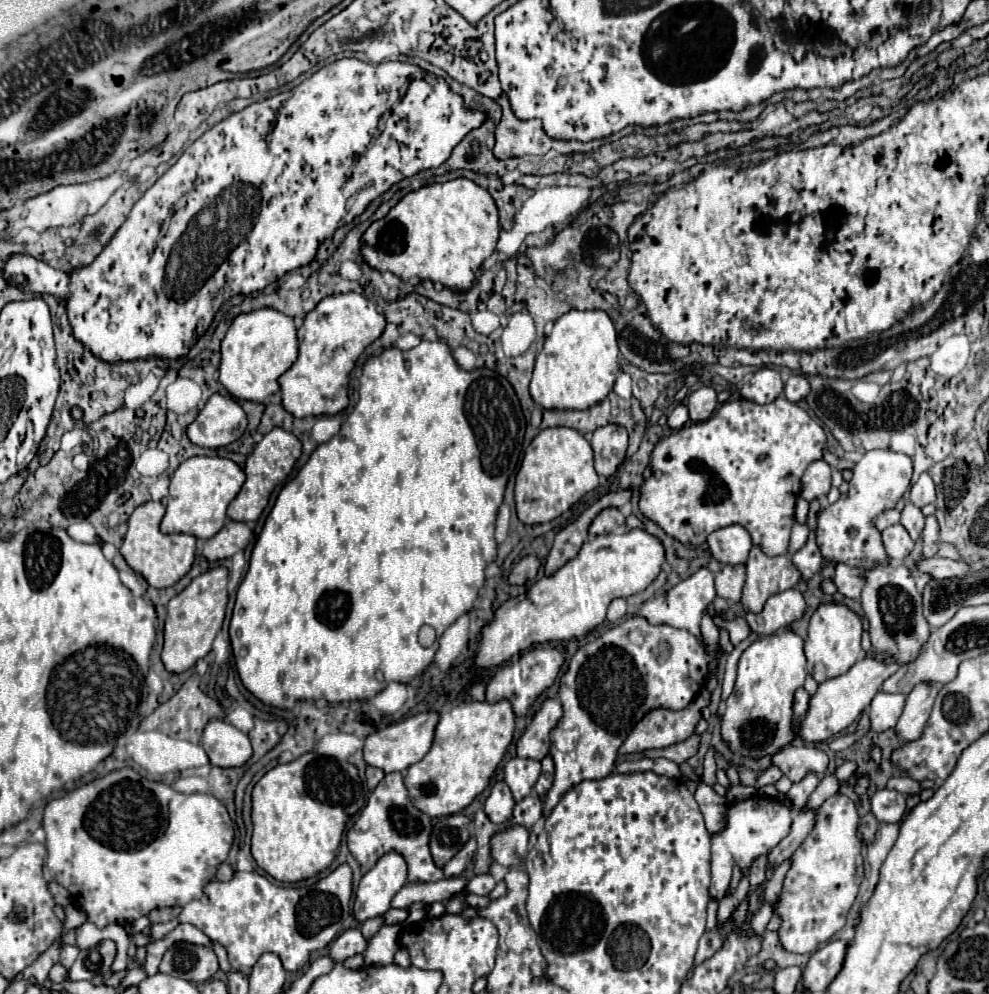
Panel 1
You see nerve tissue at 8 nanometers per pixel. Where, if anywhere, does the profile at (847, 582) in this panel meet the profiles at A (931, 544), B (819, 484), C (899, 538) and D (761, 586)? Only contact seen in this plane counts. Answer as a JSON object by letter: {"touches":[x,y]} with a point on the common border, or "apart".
{"A":"apart","B":"apart","C":"apart","D":"apart"}

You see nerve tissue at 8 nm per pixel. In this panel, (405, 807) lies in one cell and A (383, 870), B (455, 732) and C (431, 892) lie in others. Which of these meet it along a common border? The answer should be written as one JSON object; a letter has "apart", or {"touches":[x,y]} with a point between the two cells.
{"A":{"touches":[401,855]},"B":{"touches":[411,800]},"C":{"touches":[425,881]}}

